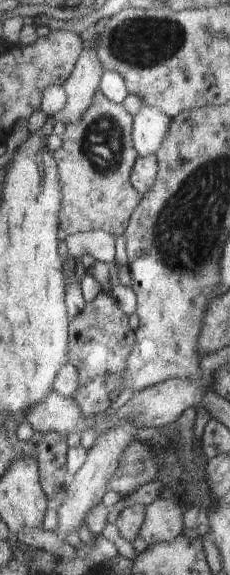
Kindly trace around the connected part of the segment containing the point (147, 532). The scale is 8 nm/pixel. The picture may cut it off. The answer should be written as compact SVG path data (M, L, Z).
M158 498L145 507L145 524L138 536L149 546L171 542L184 532L183 512L175 501Z

